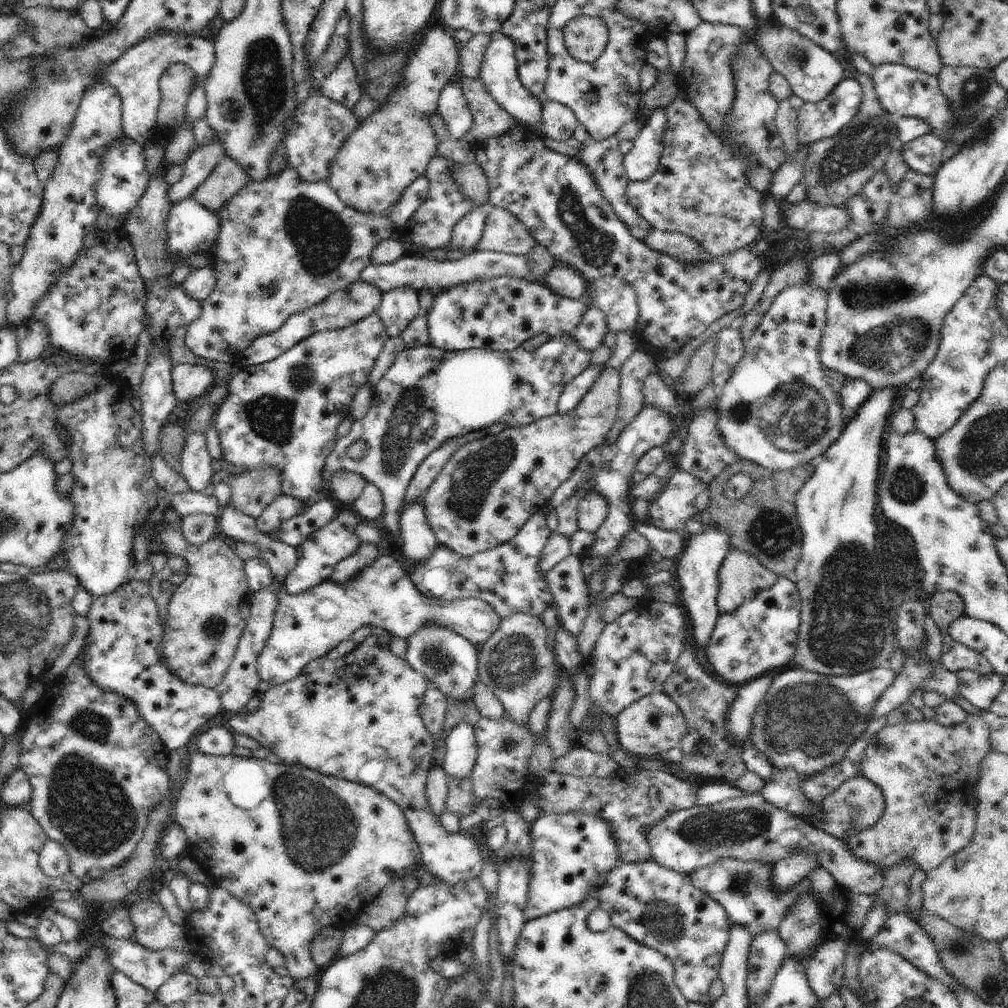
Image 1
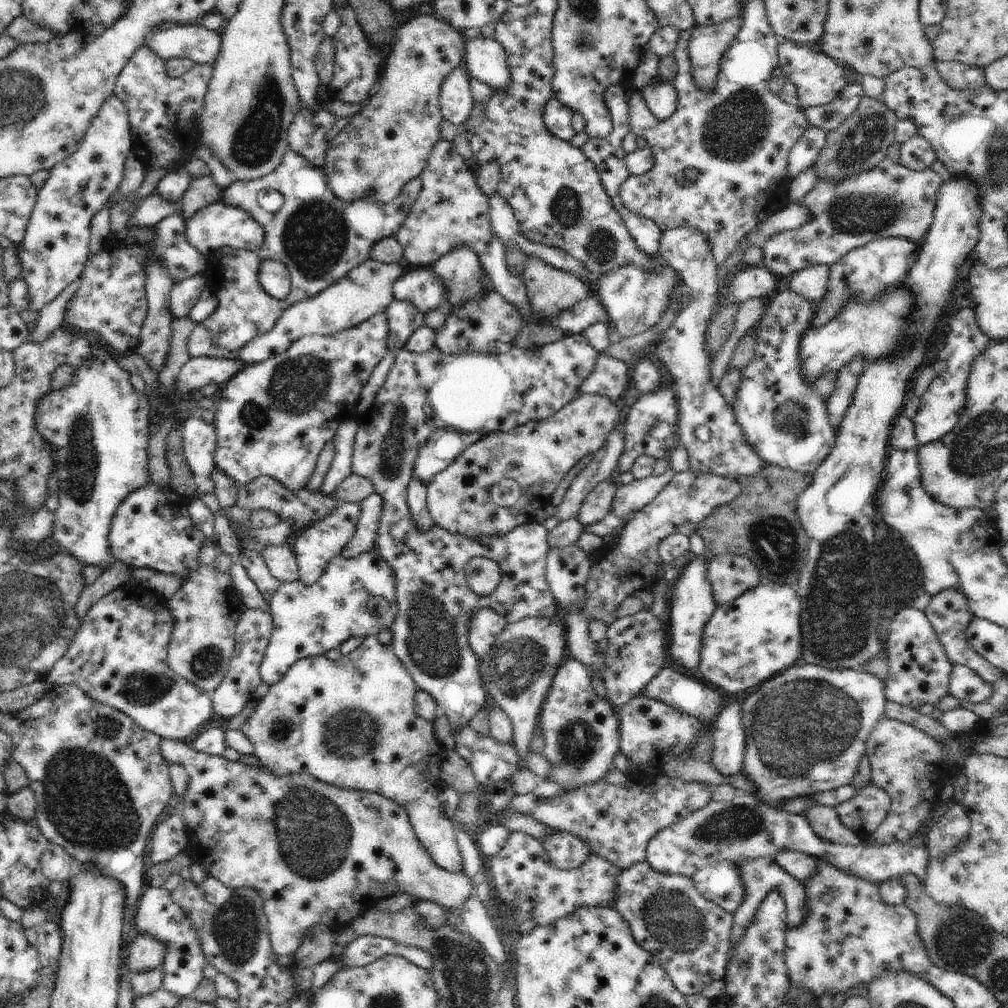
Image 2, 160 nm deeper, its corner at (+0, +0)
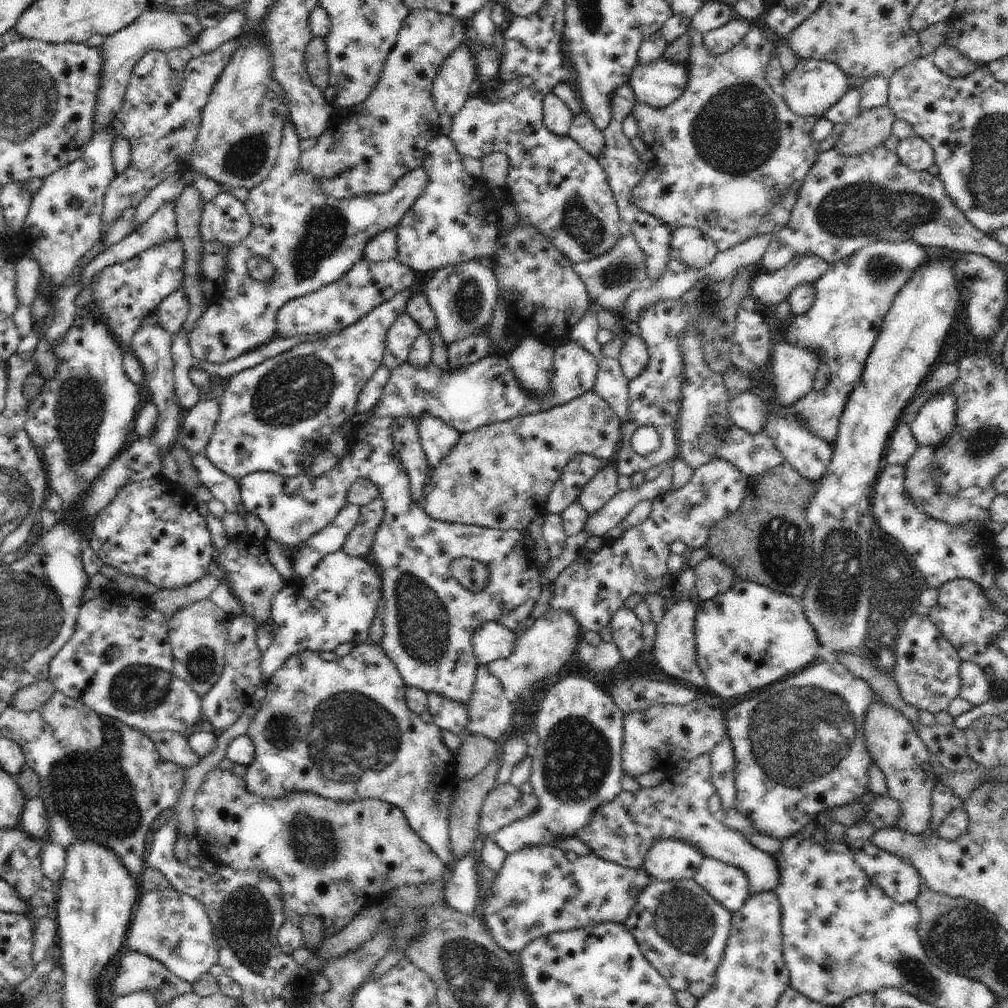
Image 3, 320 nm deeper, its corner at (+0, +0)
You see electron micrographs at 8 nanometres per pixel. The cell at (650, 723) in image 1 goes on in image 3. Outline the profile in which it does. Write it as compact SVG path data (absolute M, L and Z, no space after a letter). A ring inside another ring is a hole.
M694 699L685 705L656 705L645 711L634 711L623 719L621 767L624 775L635 779L652 770L677 765L680 760L690 762L700 755L711 754L726 734L724 712L702 699Z

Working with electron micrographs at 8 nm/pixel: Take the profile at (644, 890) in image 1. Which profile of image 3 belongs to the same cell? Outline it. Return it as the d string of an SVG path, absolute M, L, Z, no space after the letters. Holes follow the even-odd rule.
M651 878L651 884L639 894L630 916L624 924L634 935L640 952L660 972L675 990L687 990L688 985L712 976L720 964L731 927L732 913L716 902L693 878L677 881L659 881Z

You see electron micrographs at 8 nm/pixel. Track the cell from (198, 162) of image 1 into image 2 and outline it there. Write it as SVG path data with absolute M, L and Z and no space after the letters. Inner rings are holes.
M158 192L150 193L142 206L134 212L134 216L130 218L127 228L157 227L164 218L179 212L180 208L181 200L164 200Z

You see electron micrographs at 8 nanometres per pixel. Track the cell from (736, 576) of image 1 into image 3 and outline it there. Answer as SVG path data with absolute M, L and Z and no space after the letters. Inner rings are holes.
M712 556L706 557L694 572L696 582L692 592L702 602L727 591L738 580L732 567Z

